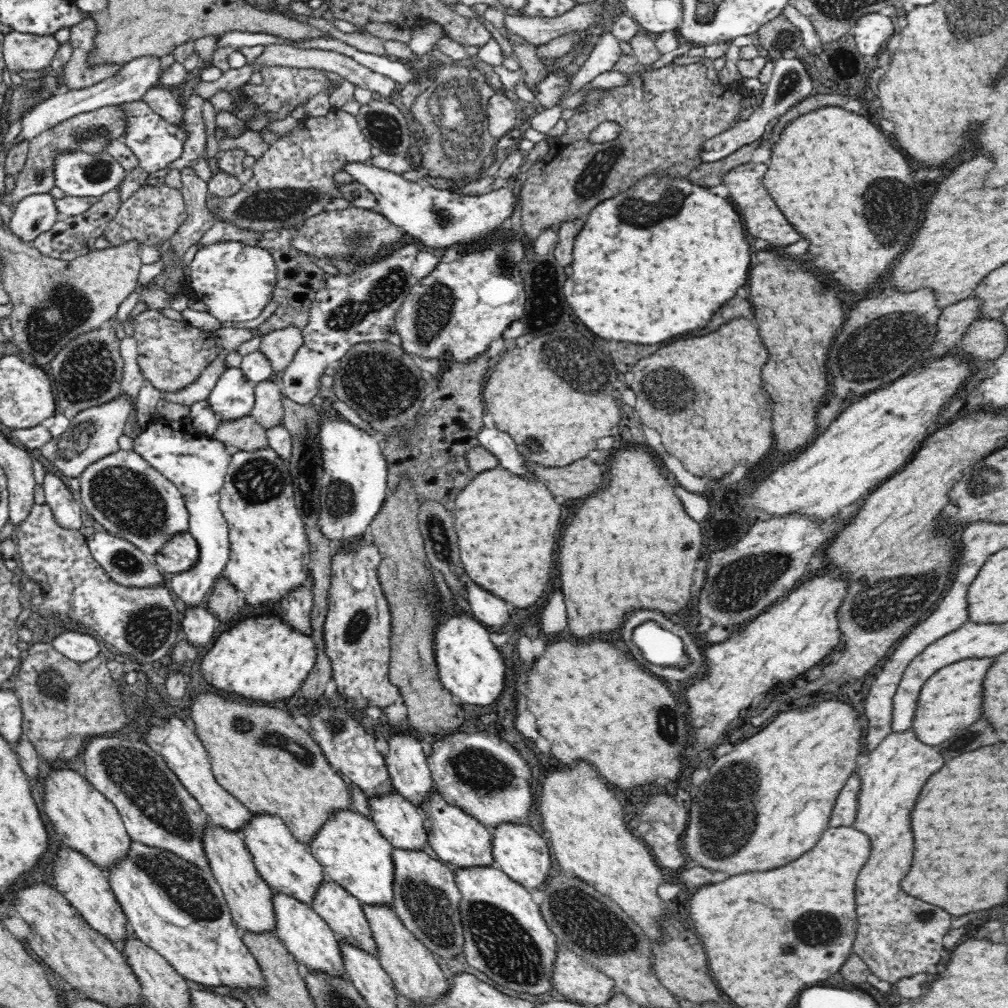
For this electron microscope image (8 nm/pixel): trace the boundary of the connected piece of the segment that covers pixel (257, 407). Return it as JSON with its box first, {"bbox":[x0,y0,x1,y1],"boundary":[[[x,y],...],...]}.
{"bbox":[251,379,283,429],"boundary":[[[266,379],[255,385],[255,404],[251,416],[265,429],[283,422],[282,392],[278,383]]]}

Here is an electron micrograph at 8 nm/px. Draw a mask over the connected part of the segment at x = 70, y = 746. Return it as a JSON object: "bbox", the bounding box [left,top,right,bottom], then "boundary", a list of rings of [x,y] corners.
{"bbox":[14,634,128,767],"boundary":[[[40,634],[27,651],[28,656],[21,660],[17,668],[14,692],[19,697],[23,712],[21,726],[23,734],[35,746],[43,763],[48,767],[66,767],[67,762],[81,756],[89,738],[121,734],[126,731],[128,721],[122,707],[122,696],[118,691],[120,685],[112,679],[106,666],[107,655],[100,651],[92,660],[79,663],[58,652],[44,634]]]}

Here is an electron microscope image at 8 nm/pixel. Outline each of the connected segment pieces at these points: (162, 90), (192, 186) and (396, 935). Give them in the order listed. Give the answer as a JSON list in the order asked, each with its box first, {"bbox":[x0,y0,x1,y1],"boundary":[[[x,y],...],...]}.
[{"bbox":[141,84,184,125],"boundary":[[[158,84],[146,91],[141,98],[142,101],[147,103],[149,107],[159,114],[164,120],[180,125],[184,122],[184,109],[178,103],[177,97],[174,95],[173,90],[169,87],[164,87]]]},{"bbox":[171,166,215,256],"boundary":[[[194,166],[182,168],[181,173],[181,193],[185,202],[186,220],[183,225],[173,234],[171,246],[177,256],[183,254],[194,243],[202,238],[202,235],[215,223],[214,216],[210,213],[206,205],[207,183],[202,181]]]},{"bbox":[361,903,449,1005],"boundary":[[[361,903],[361,906],[376,941],[375,955],[393,980],[397,991],[416,1005],[431,1005],[443,997],[449,989],[449,980],[440,969],[438,958],[404,926],[396,914],[395,907],[364,903]]]}]

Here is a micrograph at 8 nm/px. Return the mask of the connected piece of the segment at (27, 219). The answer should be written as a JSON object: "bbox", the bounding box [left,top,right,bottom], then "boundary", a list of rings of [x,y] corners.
{"bbox":[9,193,61,242],"boundary":[[[50,193],[31,194],[14,204],[9,229],[22,241],[32,242],[38,235],[48,232],[61,215]]]}

